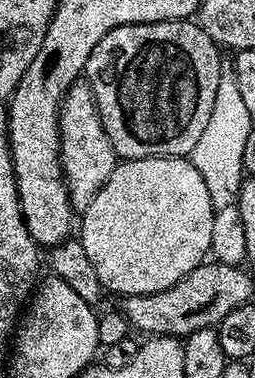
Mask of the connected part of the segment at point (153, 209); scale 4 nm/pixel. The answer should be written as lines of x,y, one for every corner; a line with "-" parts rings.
151,156
141,160
126,160
117,163
116,168
110,174
110,178
102,186
102,190
98,190
98,198
94,198
94,202
90,202
90,206
82,214
81,220
84,221
81,224
79,221
78,239
85,247
86,255
90,258
94,270
97,271
97,276
103,287
109,293
110,291
117,292
117,297
120,298
134,294
154,294
158,290
166,290
170,286
174,286
174,282
178,282
186,274
190,274
190,270
194,270
199,264
205,263
206,257
209,255
210,226
213,215
214,209
210,202
210,194
206,191
206,182
202,182
202,174
198,174
198,170
194,170
191,159
182,156

